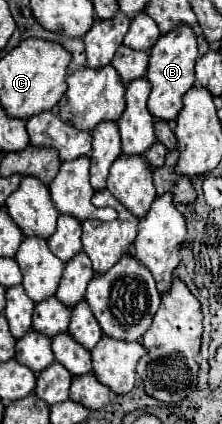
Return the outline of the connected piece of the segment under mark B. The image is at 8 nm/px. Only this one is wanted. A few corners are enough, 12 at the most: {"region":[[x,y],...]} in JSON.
{"region":[[177,24],[151,48],[149,112],[173,120],[195,84],[197,36]]}

